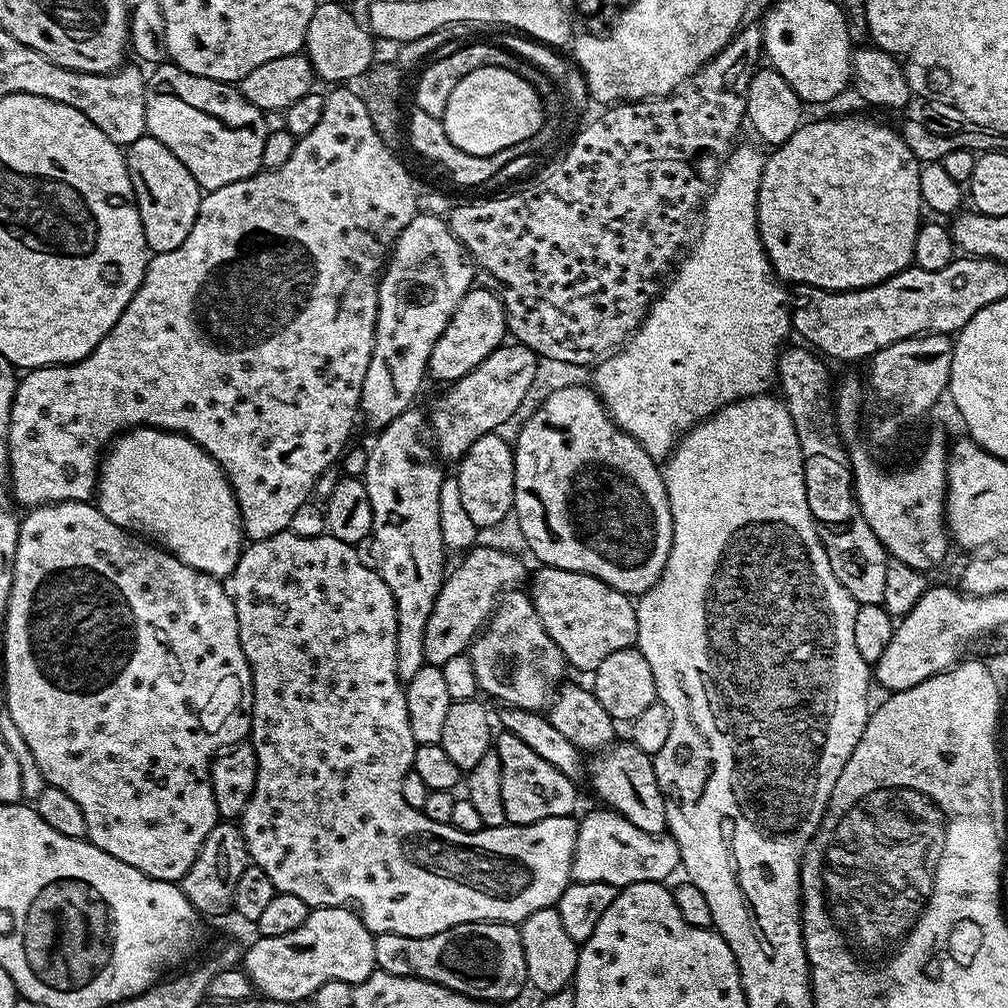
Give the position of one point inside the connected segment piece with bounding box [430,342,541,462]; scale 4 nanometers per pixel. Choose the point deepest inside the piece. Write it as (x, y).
(479, 403)

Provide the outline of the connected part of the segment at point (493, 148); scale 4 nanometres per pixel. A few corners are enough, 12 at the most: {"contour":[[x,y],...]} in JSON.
{"contour":[[470,70],[446,102],[450,142],[479,156],[546,124],[526,78]]}

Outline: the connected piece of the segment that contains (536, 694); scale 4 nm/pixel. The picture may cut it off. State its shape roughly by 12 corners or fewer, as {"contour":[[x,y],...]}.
{"contour":[[524,590],[501,595],[467,655],[479,691],[539,713],[562,650]]}

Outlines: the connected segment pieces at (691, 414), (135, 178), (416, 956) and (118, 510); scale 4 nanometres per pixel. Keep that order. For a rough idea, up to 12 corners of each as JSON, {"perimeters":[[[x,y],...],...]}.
{"perimeters":[[[733,147],[594,391],[653,460],[765,395],[792,332]],[[147,134],[126,159],[149,253],[178,250],[200,183]],[[520,929],[381,932],[381,972],[492,1006],[528,984]],[[121,432],[94,503],[186,566],[231,577],[228,476],[180,432]]]}

